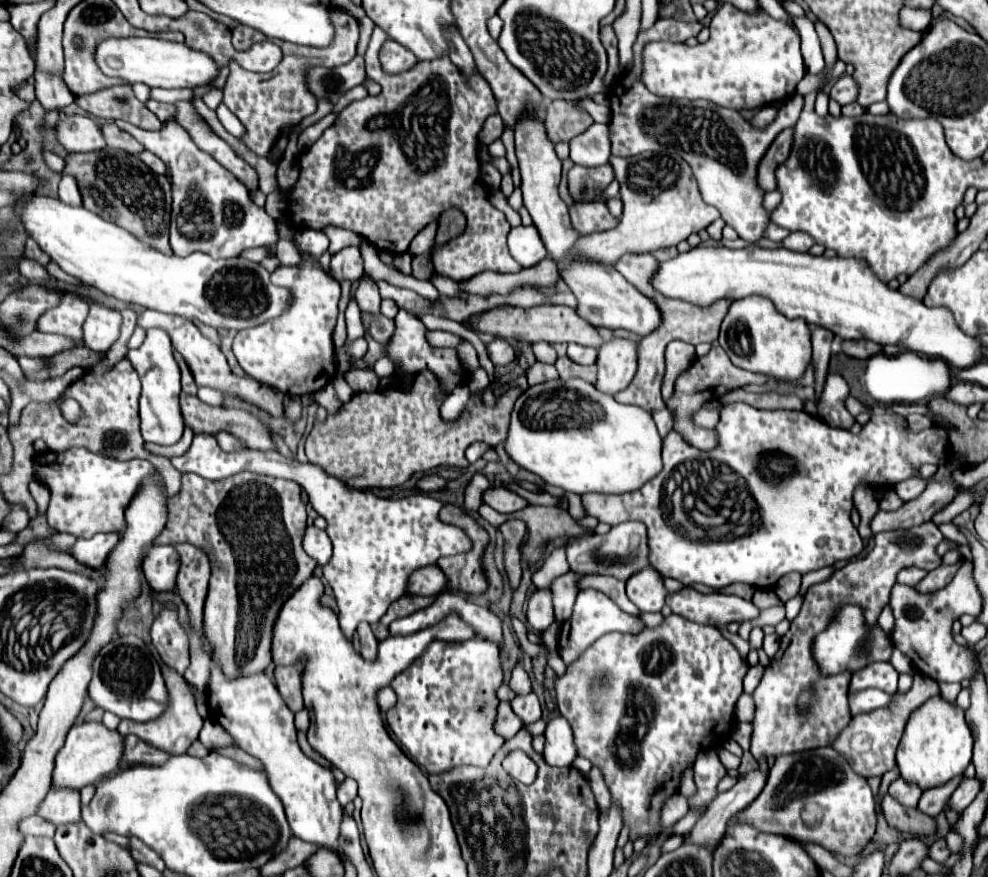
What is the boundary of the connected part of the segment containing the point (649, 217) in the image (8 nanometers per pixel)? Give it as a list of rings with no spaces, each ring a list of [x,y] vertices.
[[[641,153],[633,157],[609,157],[611,167],[621,183],[623,215],[615,229],[597,231],[579,237],[573,253],[613,265],[625,253],[649,253],[655,249],[675,247],[691,233],[707,229],[719,211],[707,205],[699,193],[691,167],[677,153]]]

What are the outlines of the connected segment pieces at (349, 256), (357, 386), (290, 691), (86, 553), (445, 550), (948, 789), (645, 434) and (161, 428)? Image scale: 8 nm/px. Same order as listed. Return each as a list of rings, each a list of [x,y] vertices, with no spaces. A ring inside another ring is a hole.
[[[345,247],[345,249],[341,249],[339,253],[335,253],[331,257],[329,269],[331,269],[331,277],[335,281],[339,281],[339,283],[343,279],[347,279],[351,283],[357,281],[357,279],[361,279],[363,277],[363,259],[361,259],[359,249],[357,247]]]
[[[357,367],[345,373],[345,381],[349,387],[359,393],[359,391],[377,391],[379,389],[379,377],[371,367]]]
[[[297,663],[293,665],[279,665],[275,667],[275,679],[277,679],[277,689],[287,703],[287,707],[297,713],[303,709],[303,697],[301,697],[301,667],[297,669]]]
[[[97,533],[89,539],[77,537],[77,541],[71,545],[67,553],[85,567],[97,571],[103,567],[107,553],[117,545],[117,541],[119,541],[117,533]]]
[[[195,435],[187,453],[173,457],[173,467],[181,473],[197,473],[199,477],[211,481],[227,479],[243,469],[249,469],[259,475],[299,483],[307,491],[311,507],[327,521],[333,557],[323,567],[323,575],[333,587],[339,607],[339,623],[349,641],[361,621],[377,623],[387,607],[407,593],[407,583],[415,569],[433,565],[439,557],[463,553],[471,547],[471,541],[461,529],[437,519],[445,503],[431,495],[417,493],[403,499],[383,499],[371,491],[347,487],[341,479],[329,475],[319,465],[301,463],[297,459],[283,457],[277,451],[245,449],[225,453],[213,435]]]
[[[955,777],[955,779],[951,779],[947,785],[941,785],[941,787],[935,787],[935,789],[927,789],[927,791],[923,791],[917,809],[919,809],[921,813],[925,813],[925,815],[929,815],[930,817],[938,815],[943,811],[945,803],[949,801],[951,793],[959,787],[961,781],[963,781],[963,777]]]
[[[573,377],[573,379],[553,379],[553,381],[547,381],[541,385],[541,393],[529,393],[525,391],[517,401],[515,401],[515,409],[511,413],[511,421],[509,421],[509,431],[507,431],[507,439],[505,439],[505,451],[507,455],[525,471],[531,471],[535,475],[539,475],[547,485],[553,485],[553,487],[559,487],[563,489],[565,493],[577,493],[577,495],[585,495],[585,493],[627,493],[627,491],[633,491],[633,489],[639,489],[643,483],[647,483],[651,477],[655,477],[659,471],[661,471],[661,437],[657,433],[657,427],[655,427],[655,421],[653,417],[641,409],[641,407],[635,407],[635,405],[621,405],[617,403],[613,397],[609,395],[603,395],[599,393],[591,383],[579,379],[579,377]]]
[[[151,327],[145,331],[145,341],[139,349],[133,349],[125,355],[125,359],[131,361],[135,371],[139,373],[139,379],[143,383],[141,389],[141,435],[149,443],[157,445],[173,445],[183,435],[183,419],[179,411],[179,393],[181,393],[181,381],[179,381],[179,365],[173,357],[173,345],[165,329]]]

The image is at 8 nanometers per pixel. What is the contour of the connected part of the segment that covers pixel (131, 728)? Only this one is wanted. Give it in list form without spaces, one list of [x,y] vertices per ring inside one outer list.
[[[169,667],[163,669],[163,677],[165,677],[165,683],[167,683],[167,689],[169,689],[169,697],[171,697],[171,703],[169,703],[167,711],[159,719],[153,719],[153,721],[147,721],[147,723],[121,721],[117,731],[121,735],[137,735],[137,737],[141,737],[141,741],[147,741],[147,745],[153,745],[155,749],[167,751],[169,755],[183,755],[183,753],[187,753],[191,743],[197,741],[199,731],[203,727],[203,719],[199,717],[199,713],[195,709],[195,699],[191,695],[185,679],[177,671],[173,671]]]

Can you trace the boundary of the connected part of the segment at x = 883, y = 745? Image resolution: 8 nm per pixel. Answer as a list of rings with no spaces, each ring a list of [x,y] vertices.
[[[917,673],[911,691],[905,695],[897,693],[895,701],[889,707],[881,707],[881,709],[875,709],[869,713],[855,715],[851,719],[851,723],[847,725],[847,729],[843,729],[839,739],[833,743],[833,749],[837,749],[851,763],[851,767],[863,777],[883,775],[883,773],[891,771],[895,767],[895,749],[899,745],[899,739],[903,735],[909,715],[923,705],[927,699],[937,697],[937,695],[941,695],[939,685],[933,679],[929,679],[927,675]]]

